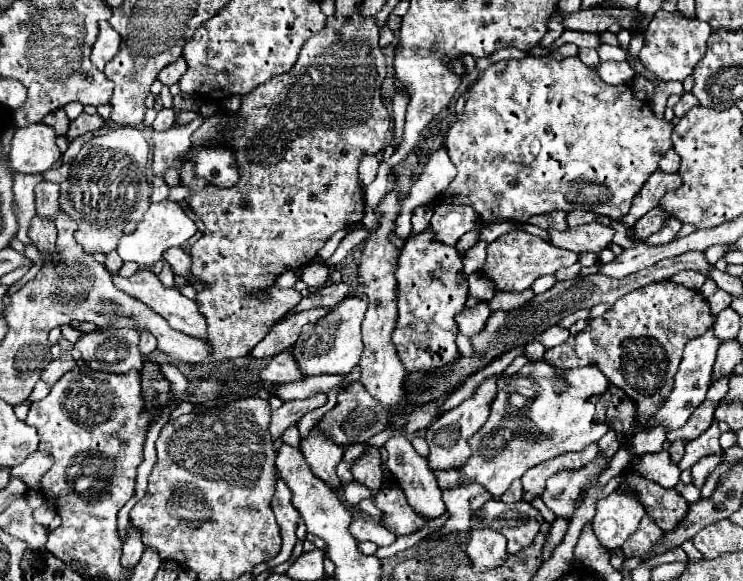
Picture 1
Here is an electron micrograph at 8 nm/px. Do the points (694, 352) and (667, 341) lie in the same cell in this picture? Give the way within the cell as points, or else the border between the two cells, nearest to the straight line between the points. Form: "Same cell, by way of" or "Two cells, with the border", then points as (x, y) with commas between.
Two cells, with the border (649, 420), (664, 403), (664, 400), (667, 400), (672, 391), (685, 345), (692, 338), (702, 336), (710, 328), (713, 328)

